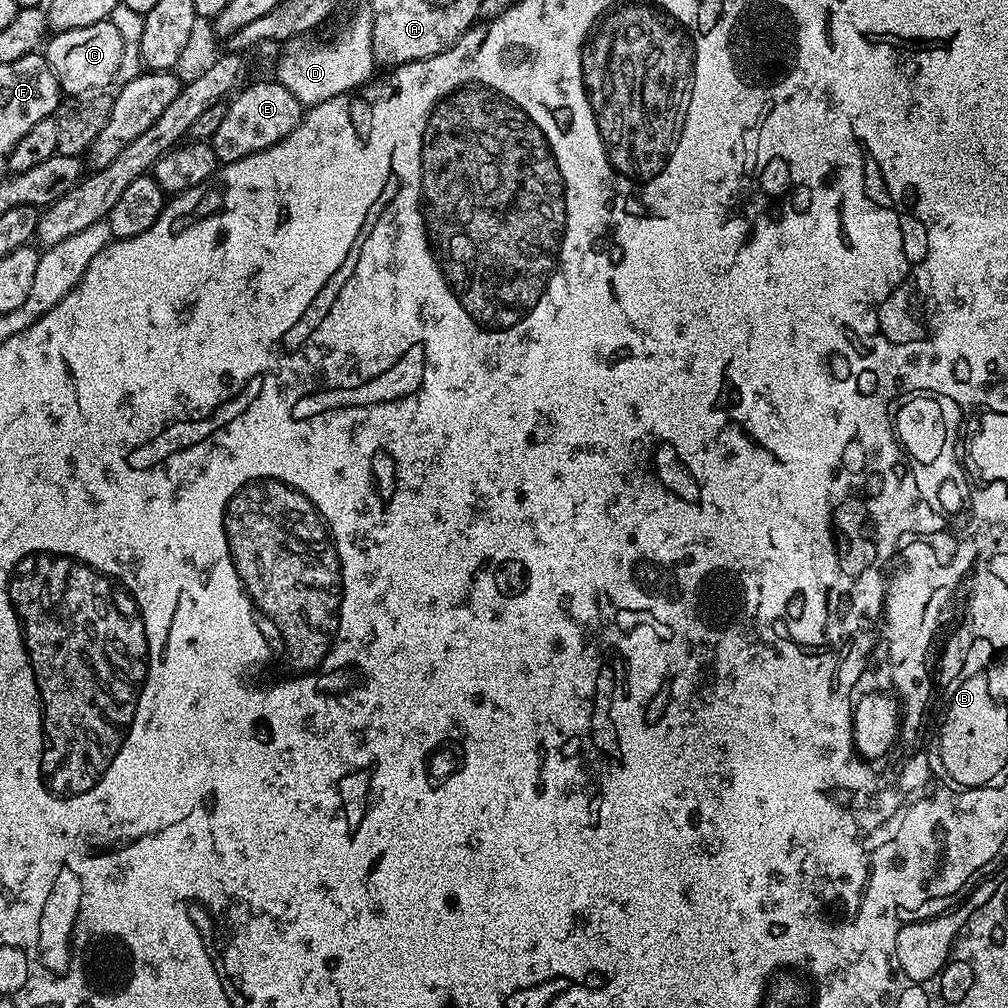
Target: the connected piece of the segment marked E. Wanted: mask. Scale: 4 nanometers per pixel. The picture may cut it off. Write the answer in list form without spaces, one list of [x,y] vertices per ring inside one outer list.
[[[269,78],[251,84],[239,89],[231,97],[226,118],[222,118],[218,130],[214,130],[212,135],[210,143],[220,164],[238,162],[250,154],[274,146],[282,138],[286,138],[286,134],[290,134],[290,130],[294,130],[294,126],[298,126],[300,121],[302,105],[279,80]]]

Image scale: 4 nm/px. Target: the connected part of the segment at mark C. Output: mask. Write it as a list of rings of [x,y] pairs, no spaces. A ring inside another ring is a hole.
[[[111,19],[94,22],[94,26],[78,26],[65,32],[55,33],[47,41],[48,65],[60,80],[60,91],[65,97],[79,98],[99,93],[108,83],[113,83],[122,62],[122,34]],[[52,40],[52,41],[51,41]],[[48,48],[48,49],[47,49]]]

